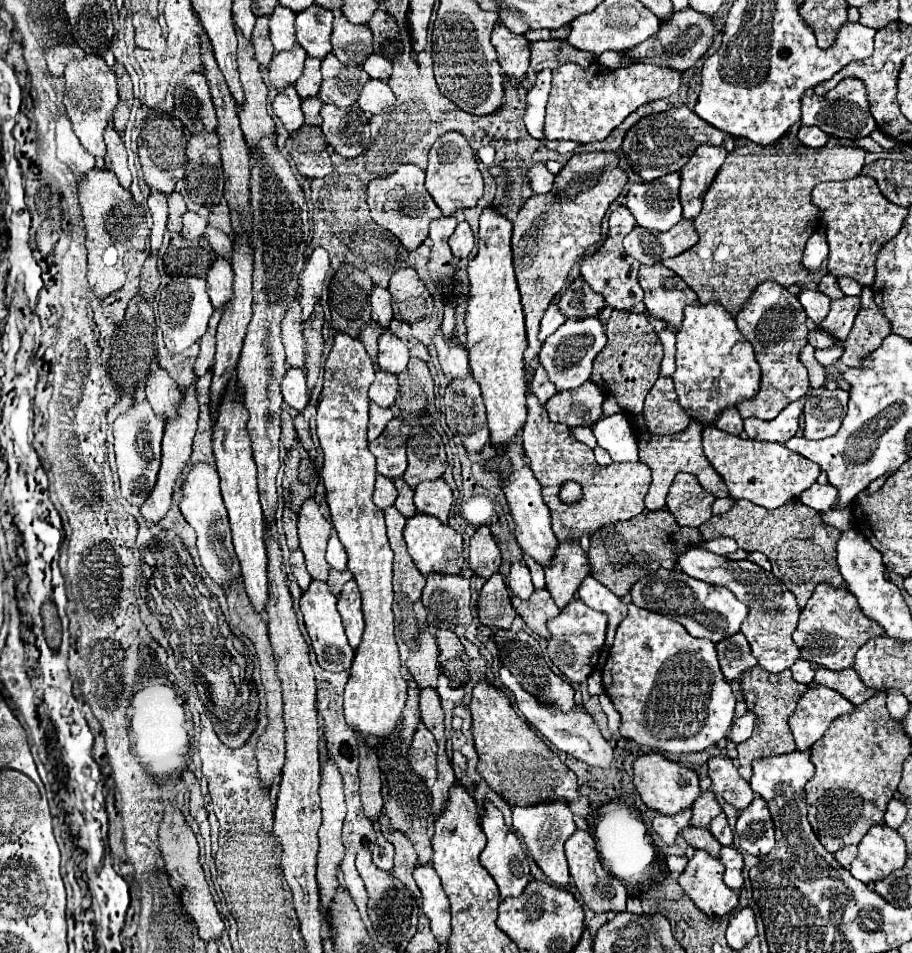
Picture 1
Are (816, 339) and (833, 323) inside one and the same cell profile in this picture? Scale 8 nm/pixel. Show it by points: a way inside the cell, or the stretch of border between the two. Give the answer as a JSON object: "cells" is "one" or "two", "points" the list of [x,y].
{"cells":"two","points":[[812,328],[814,330],[824,331],[824,334],[832,335],[832,338],[837,338],[840,342]]}

